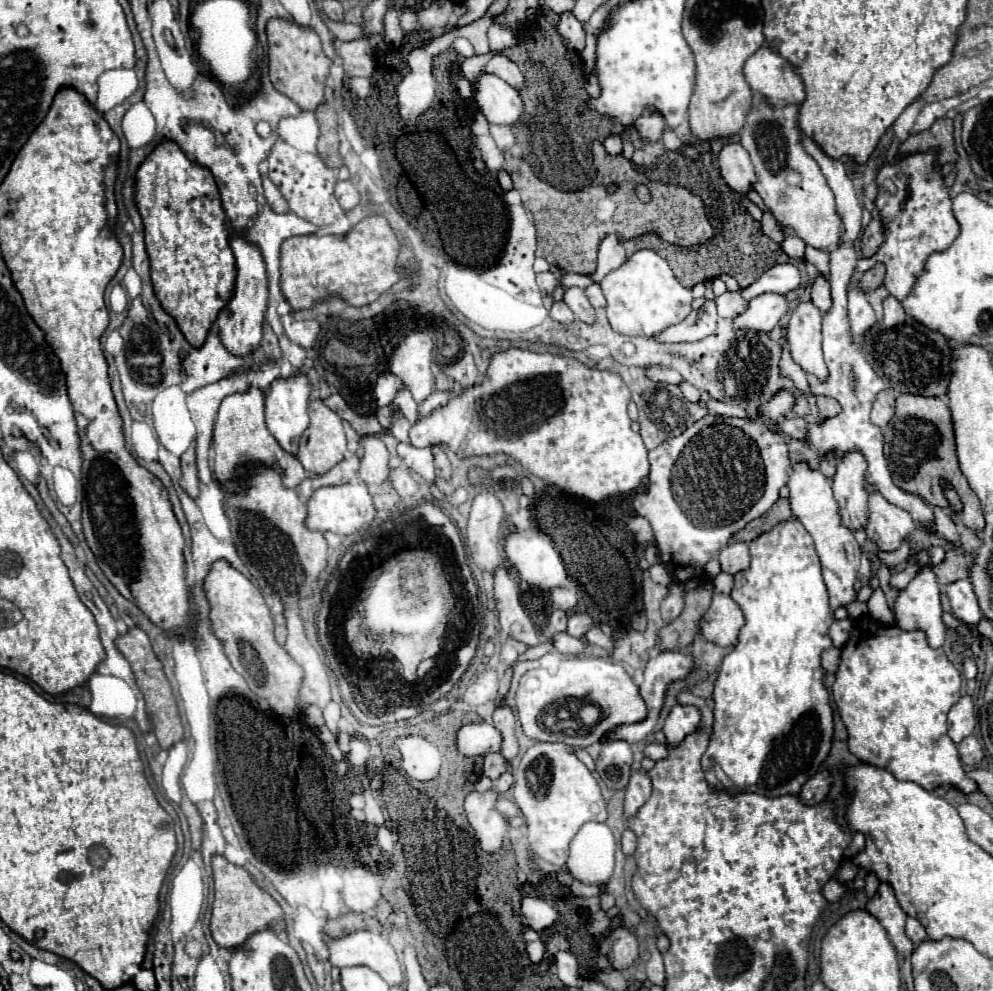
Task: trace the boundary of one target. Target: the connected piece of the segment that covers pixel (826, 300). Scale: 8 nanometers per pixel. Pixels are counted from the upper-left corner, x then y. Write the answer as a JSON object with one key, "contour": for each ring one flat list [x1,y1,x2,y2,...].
{"contour":[[818,274,818,278,812,282,812,288,810,288,810,296,812,296,812,302,820,308,820,310,828,310,832,306,832,296,830,296,830,280,822,274]]}

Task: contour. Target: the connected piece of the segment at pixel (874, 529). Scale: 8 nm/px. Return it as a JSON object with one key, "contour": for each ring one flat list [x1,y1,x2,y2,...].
{"contour":[[878,492,870,494,868,508,870,508,870,518,866,534,878,546,878,550,882,552,898,550,898,546,902,546,902,542,914,534,916,524,912,522,910,514,890,504]]}

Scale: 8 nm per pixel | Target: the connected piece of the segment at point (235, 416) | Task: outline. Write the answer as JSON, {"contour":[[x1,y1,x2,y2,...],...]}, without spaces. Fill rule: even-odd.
{"contour":[[250,386,250,390,246,390,246,394,232,394,230,398,222,400,212,442,214,442,214,478,218,482,222,482,224,488,228,488,228,490,240,490,240,486,236,482,232,482,232,478,236,474,244,472,242,464,254,462,254,460,280,468,284,472,286,488,296,488,296,486,300,486,302,480,314,478,314,474,308,474,296,456,286,454,286,450,282,450,282,446,278,446,276,438,268,432,266,422,264,422,264,392,260,388]]}

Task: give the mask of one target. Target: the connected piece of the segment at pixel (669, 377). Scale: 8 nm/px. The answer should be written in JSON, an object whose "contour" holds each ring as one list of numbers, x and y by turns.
{"contour":[[652,366,646,368,646,376,654,382,662,382,662,384,679,385,682,382,682,376,675,370,664,368,661,366]]}

